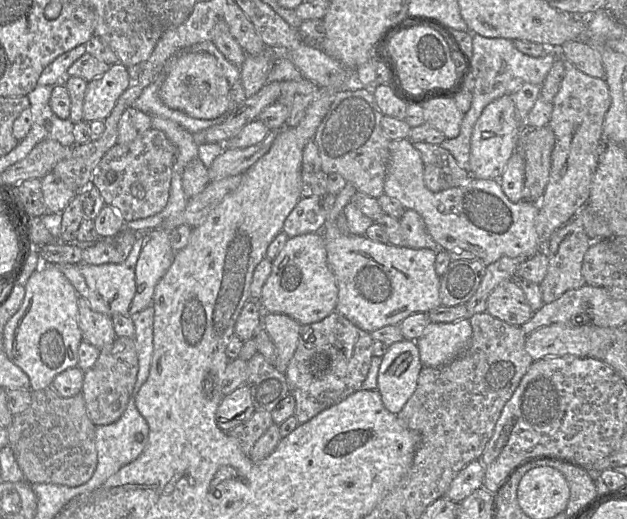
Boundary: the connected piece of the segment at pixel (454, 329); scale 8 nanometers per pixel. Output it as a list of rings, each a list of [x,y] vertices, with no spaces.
[[[468,318],[451,323],[430,323],[415,341],[422,366],[440,367],[459,356],[469,345],[472,326]]]

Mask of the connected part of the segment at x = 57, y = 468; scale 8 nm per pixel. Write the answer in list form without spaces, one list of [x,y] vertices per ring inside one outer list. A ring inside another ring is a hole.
[[[52,386],[31,391],[30,405],[23,412],[14,415],[7,427],[8,445],[23,472],[24,480],[29,484],[54,483],[71,487],[88,482],[97,466],[95,426],[88,416],[81,392],[64,398]]]

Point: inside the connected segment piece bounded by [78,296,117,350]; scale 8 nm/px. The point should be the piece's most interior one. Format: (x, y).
(96, 328)

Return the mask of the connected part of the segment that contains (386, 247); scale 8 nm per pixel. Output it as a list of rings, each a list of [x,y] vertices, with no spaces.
[[[327,219],[323,225],[328,265],[338,288],[335,311],[346,317],[358,328],[369,333],[388,325],[399,325],[414,313],[428,313],[441,305],[439,297],[440,277],[435,271],[436,252],[423,248],[413,249],[375,242],[365,235],[343,235],[334,221]]]

